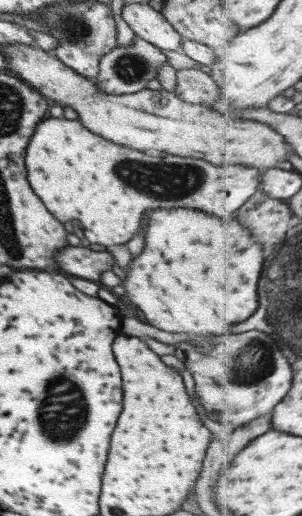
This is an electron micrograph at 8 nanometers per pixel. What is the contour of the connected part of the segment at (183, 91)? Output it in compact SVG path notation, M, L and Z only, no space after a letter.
M182 68L176 71L173 93L185 103L213 105L219 99L219 90L205 68Z

